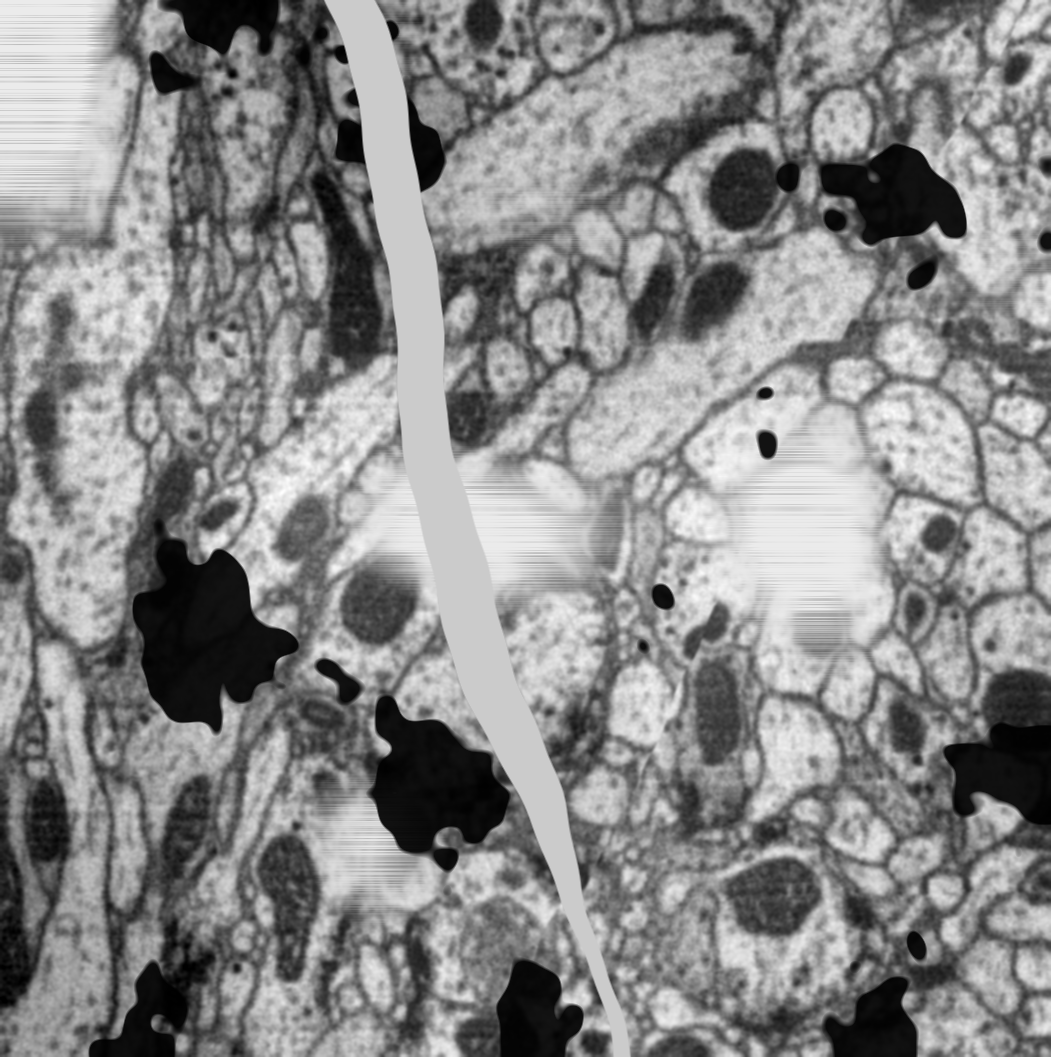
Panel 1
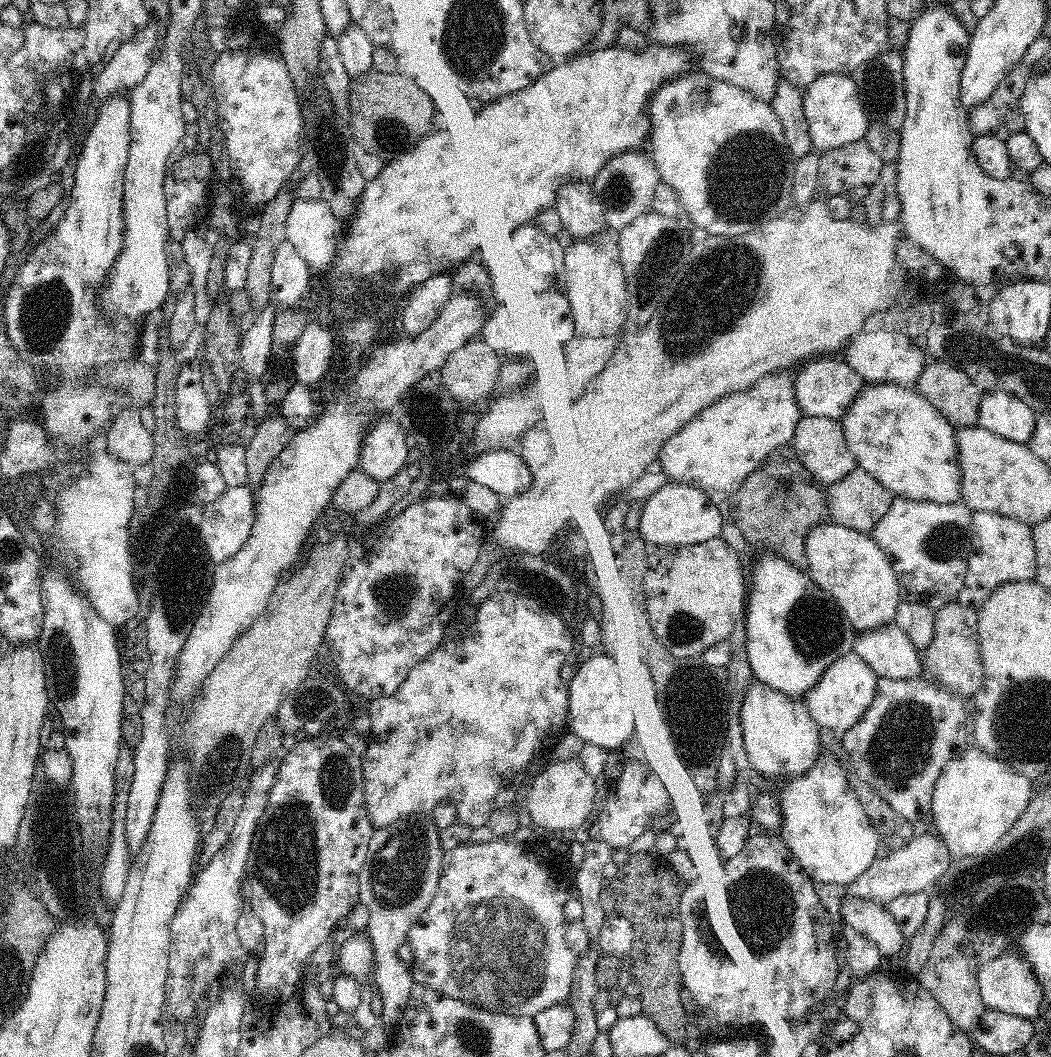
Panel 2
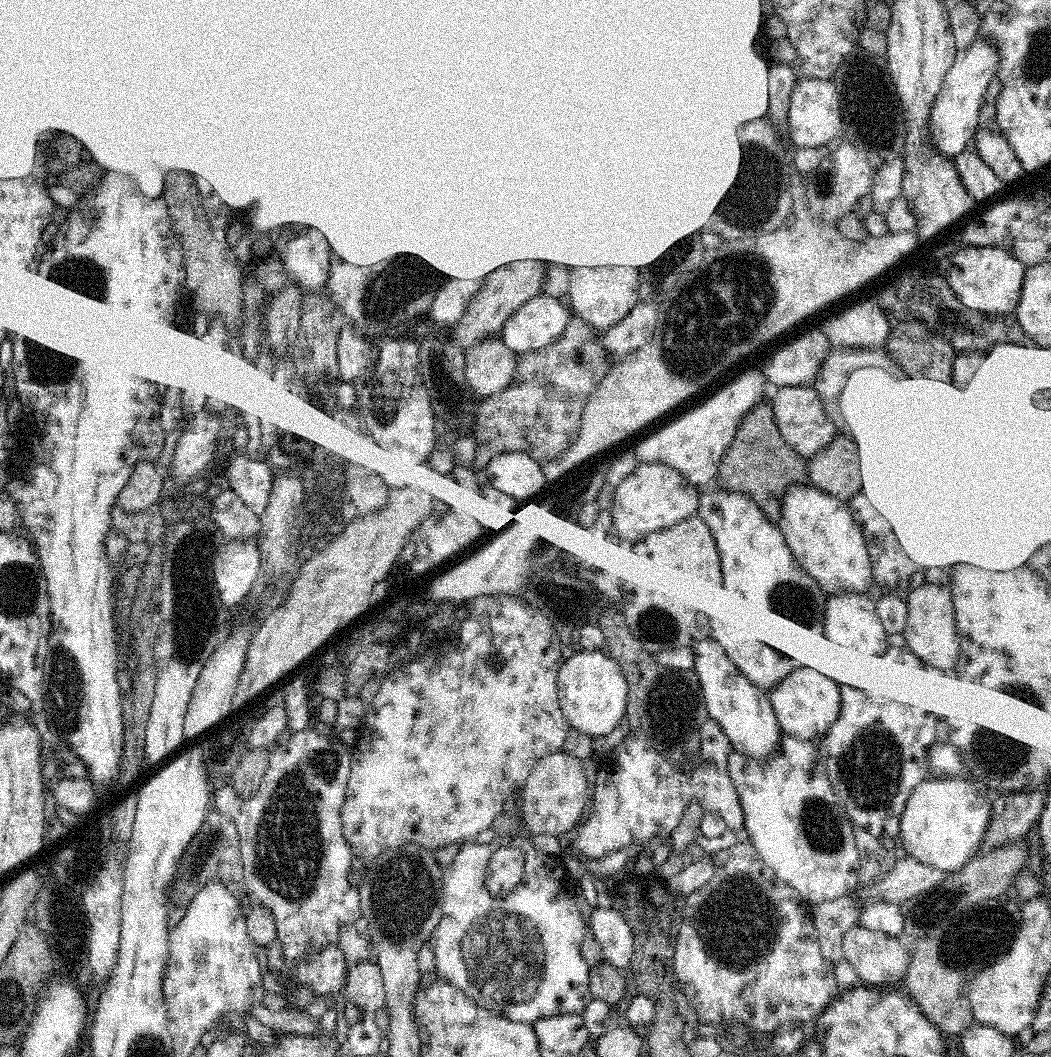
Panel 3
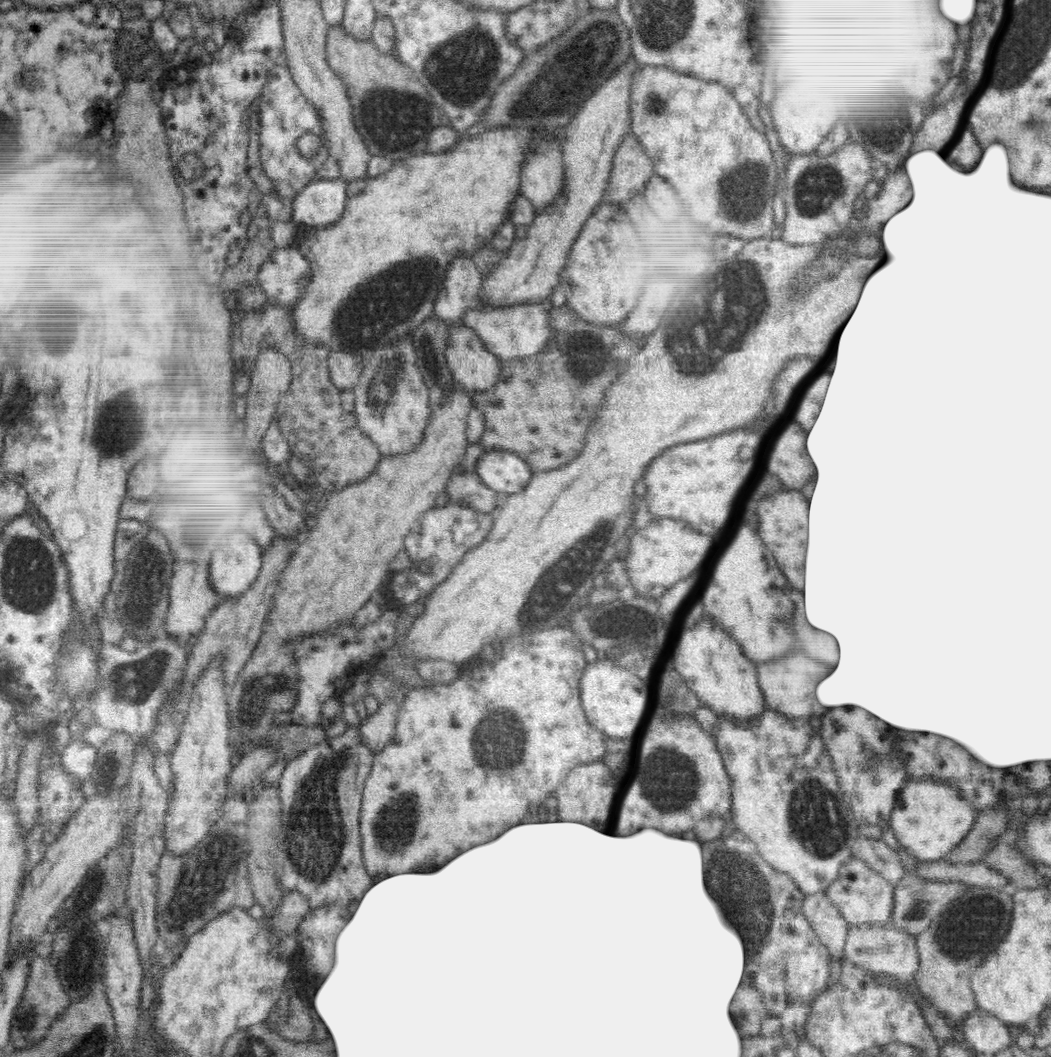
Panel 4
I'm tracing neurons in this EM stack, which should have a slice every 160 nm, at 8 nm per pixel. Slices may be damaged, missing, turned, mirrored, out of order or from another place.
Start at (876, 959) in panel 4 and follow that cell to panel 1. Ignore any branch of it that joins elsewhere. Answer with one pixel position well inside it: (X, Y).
(873, 880)

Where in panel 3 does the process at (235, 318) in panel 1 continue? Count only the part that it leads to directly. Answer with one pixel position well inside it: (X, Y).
(195, 449)

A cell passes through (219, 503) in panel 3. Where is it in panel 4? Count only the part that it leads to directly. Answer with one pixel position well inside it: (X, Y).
(254, 520)

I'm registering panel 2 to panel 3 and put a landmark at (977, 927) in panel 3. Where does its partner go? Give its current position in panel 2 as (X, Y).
(992, 913)

